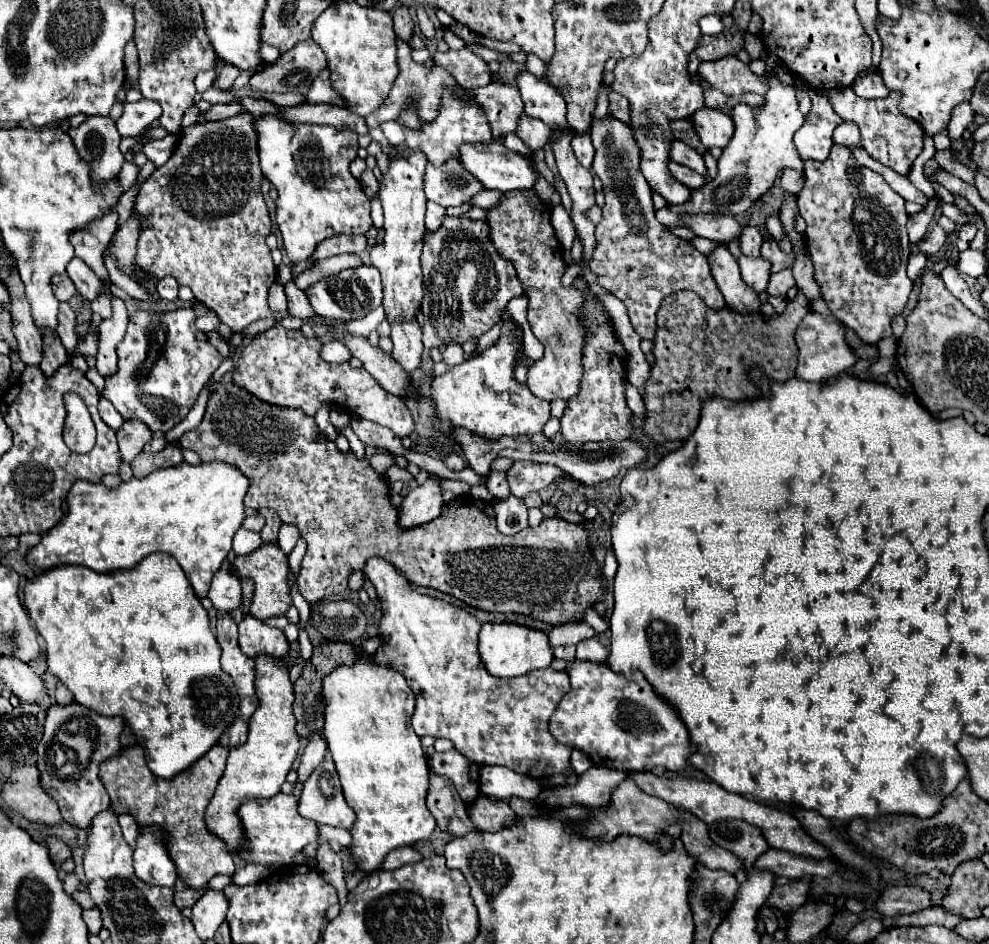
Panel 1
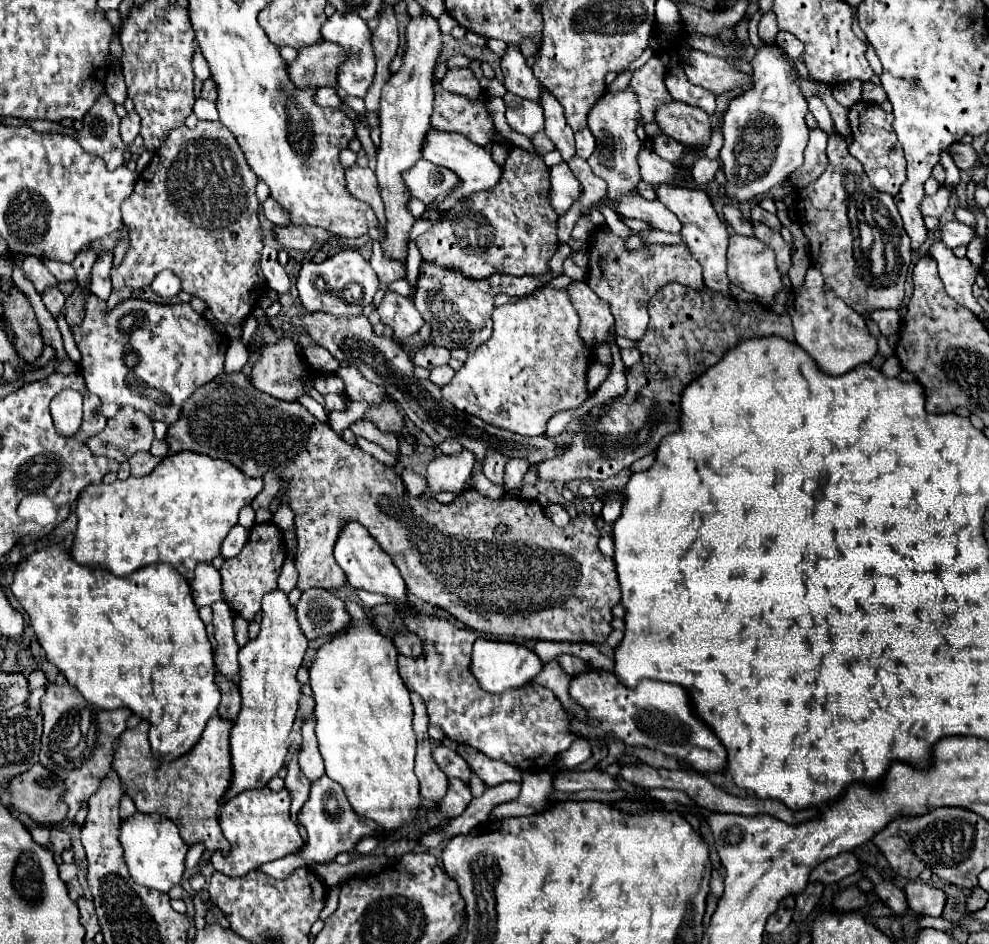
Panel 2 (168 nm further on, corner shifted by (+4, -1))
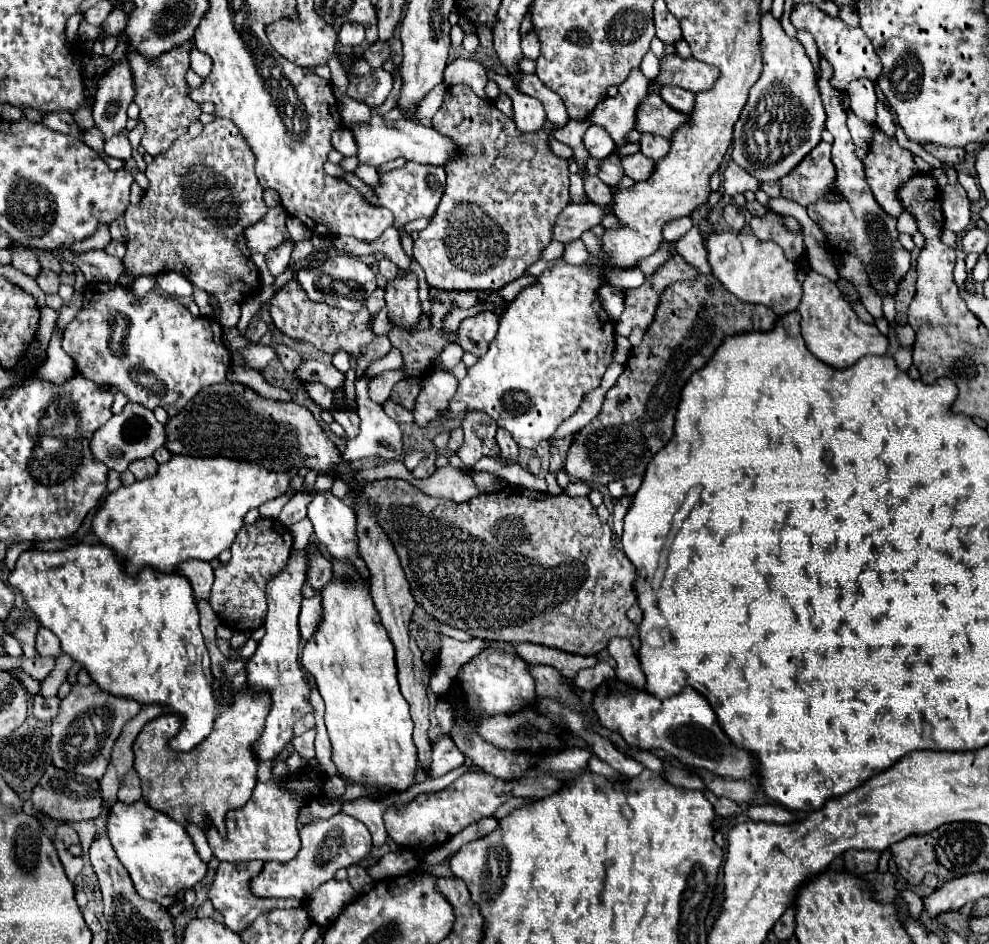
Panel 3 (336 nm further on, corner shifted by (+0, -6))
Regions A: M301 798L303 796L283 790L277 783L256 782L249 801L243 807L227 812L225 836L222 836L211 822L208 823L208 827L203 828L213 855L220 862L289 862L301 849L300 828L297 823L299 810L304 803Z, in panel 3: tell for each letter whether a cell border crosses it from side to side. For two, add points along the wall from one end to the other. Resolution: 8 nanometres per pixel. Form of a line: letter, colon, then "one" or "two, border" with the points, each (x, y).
A: one

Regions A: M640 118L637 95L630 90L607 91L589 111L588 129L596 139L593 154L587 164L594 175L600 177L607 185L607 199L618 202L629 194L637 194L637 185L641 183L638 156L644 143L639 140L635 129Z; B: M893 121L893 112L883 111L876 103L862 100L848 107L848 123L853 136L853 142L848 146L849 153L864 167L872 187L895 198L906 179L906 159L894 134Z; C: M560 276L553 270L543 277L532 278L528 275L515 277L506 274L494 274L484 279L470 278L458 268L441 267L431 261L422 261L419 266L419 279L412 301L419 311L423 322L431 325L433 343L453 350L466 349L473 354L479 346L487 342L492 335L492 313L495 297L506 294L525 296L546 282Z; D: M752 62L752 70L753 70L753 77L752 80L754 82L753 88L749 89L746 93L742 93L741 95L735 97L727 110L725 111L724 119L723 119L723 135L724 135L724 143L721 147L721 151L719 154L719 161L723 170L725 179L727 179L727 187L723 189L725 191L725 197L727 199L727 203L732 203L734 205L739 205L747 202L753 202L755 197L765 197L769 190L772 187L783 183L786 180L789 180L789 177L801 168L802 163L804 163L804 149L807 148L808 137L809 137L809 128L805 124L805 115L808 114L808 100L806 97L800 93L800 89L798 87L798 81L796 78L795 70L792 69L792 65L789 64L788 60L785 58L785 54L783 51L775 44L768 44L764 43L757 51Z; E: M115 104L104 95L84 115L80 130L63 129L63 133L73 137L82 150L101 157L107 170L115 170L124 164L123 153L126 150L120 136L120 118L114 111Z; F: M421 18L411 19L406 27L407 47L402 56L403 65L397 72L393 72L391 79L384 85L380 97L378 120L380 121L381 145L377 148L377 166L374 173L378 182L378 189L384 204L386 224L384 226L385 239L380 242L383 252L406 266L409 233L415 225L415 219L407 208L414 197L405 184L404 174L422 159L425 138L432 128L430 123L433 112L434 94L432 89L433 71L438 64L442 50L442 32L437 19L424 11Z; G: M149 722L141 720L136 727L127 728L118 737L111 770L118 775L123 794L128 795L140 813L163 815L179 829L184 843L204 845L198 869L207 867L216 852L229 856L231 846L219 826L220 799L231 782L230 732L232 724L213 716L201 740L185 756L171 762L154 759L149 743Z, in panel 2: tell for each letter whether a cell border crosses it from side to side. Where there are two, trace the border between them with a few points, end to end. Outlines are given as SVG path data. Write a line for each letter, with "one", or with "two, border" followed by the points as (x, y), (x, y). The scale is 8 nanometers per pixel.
A: one
B: one
C: one
D: one
E: one
F: one
G: one

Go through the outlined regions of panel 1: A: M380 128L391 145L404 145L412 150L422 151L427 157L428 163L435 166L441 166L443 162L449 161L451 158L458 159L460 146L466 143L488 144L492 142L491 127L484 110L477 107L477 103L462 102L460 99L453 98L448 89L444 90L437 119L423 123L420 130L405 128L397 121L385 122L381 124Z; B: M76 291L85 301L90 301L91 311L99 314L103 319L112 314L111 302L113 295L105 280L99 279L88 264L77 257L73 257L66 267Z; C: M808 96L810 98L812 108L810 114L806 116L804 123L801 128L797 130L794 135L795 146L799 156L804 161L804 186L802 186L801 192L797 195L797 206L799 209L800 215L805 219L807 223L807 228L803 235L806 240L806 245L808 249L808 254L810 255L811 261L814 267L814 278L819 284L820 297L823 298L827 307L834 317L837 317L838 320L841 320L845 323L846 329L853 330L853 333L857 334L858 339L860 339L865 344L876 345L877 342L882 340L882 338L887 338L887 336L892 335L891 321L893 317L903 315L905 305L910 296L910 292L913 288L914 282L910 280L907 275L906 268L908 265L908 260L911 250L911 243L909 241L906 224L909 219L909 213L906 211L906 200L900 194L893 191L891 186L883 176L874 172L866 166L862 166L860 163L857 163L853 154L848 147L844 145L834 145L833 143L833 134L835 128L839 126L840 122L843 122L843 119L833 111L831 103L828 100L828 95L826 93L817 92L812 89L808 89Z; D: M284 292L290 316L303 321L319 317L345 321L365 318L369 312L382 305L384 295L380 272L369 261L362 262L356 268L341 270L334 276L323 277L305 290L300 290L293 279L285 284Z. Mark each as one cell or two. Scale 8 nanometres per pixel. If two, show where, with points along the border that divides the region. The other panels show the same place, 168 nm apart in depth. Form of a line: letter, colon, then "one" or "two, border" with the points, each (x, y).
A: one
B: two, border (101, 279), (101, 288), (91, 301)
C: two, border (833, 144), (825, 159), (806, 159), (804, 161)
D: two, border (304, 290), (306, 298), (318, 317)

